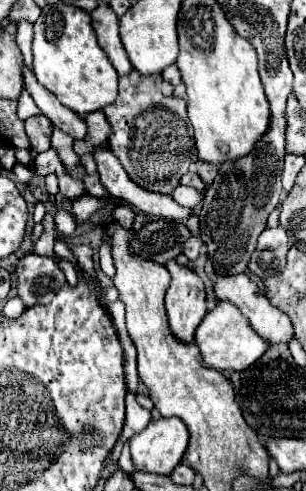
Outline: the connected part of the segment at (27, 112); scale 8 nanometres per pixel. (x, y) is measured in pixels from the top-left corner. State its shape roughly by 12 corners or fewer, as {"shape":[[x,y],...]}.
{"shape":[[22,89],[18,97],[18,117],[24,121],[40,109]]}

